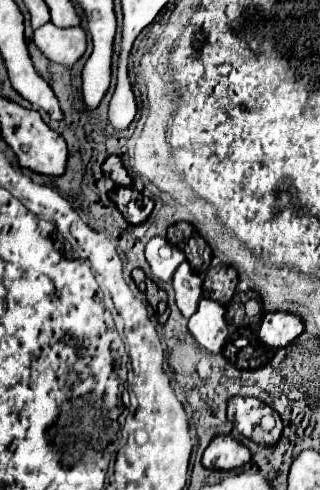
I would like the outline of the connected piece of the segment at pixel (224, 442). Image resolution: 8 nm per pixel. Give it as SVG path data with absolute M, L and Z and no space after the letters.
M227 434L215 436L203 454L203 466L209 470L233 470L247 464L249 460L249 448Z

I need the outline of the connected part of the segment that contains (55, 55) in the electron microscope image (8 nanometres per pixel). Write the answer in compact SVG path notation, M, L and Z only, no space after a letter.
M51 22L35 30L33 42L51 62L67 68L71 68L87 50L83 28L57 28Z

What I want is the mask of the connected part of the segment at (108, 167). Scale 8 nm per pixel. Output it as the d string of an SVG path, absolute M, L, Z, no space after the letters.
M109 156L103 164L103 174L107 178L111 178L115 184L119 186L131 186L131 178L127 174L127 170L123 168L123 162L119 156Z

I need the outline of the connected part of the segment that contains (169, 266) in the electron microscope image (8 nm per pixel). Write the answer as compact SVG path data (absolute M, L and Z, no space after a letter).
M155 236L147 242L145 256L153 274L161 280L171 280L175 268L185 260L185 254L161 236Z

